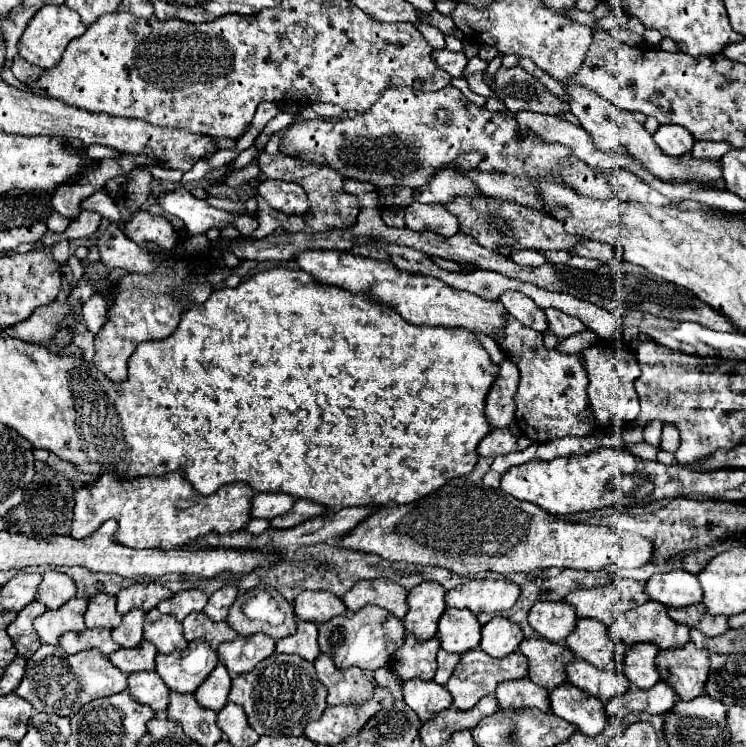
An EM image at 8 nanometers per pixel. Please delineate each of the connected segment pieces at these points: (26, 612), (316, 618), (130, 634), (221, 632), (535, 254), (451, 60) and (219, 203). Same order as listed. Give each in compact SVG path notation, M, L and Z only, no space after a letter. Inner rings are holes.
M32 601L18 613L18 619L8 625L8 635L20 657L30 659L30 655L34 655L34 651L40 647L42 641L40 641L38 633L34 631L32 621L44 611L46 611L46 607L42 603Z
M302 591L294 601L294 613L300 621L324 623L336 615L346 615L348 609L340 597L328 591Z
M132 609L124 615L120 627L112 629L112 637L120 643L120 647L136 647L142 641L142 623L144 623L144 611Z
M190 613L184 621L184 637L186 641L194 641L194 639L202 639L206 641L214 651L218 651L218 645L224 641L234 641L236 639L236 631L226 623L226 621L212 621L208 619L208 615L204 613Z
M518 251L518 255L512 257L512 261L520 263L520 265L530 265L530 267L538 267L546 263L546 257L542 251Z
M432 49L432 59L434 63L438 63L446 73L450 73L452 77L462 77L462 71L468 63L464 53L452 53L448 49Z
M209 196L206 199L209 205L217 209L222 209L228 212L235 212L235 211L244 211L245 210L245 203L242 201L232 201L230 199L220 199L214 196Z

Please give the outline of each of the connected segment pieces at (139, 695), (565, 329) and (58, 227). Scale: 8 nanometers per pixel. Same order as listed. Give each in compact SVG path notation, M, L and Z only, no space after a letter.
M156 671L150 673L130 673L128 675L128 693L138 701L150 705L156 713L166 711L170 689Z
M544 309L544 313L546 313L548 325L550 325L550 331L556 337L570 337L570 335L586 331L586 325L580 319L570 317L558 309Z
M54 211L54 213L48 217L48 221L46 221L48 229L54 231L54 233L64 233L70 223L72 223L72 219L66 219L66 217L62 217L62 215L56 213L56 211Z

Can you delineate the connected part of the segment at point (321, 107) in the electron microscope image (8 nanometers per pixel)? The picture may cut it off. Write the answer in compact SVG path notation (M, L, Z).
M314 103L312 109L320 115L320 117L338 117L342 115L342 109L338 105L326 105L326 103Z

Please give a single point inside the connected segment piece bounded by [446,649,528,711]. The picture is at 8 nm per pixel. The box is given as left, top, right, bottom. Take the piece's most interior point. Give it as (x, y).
(477, 675)

